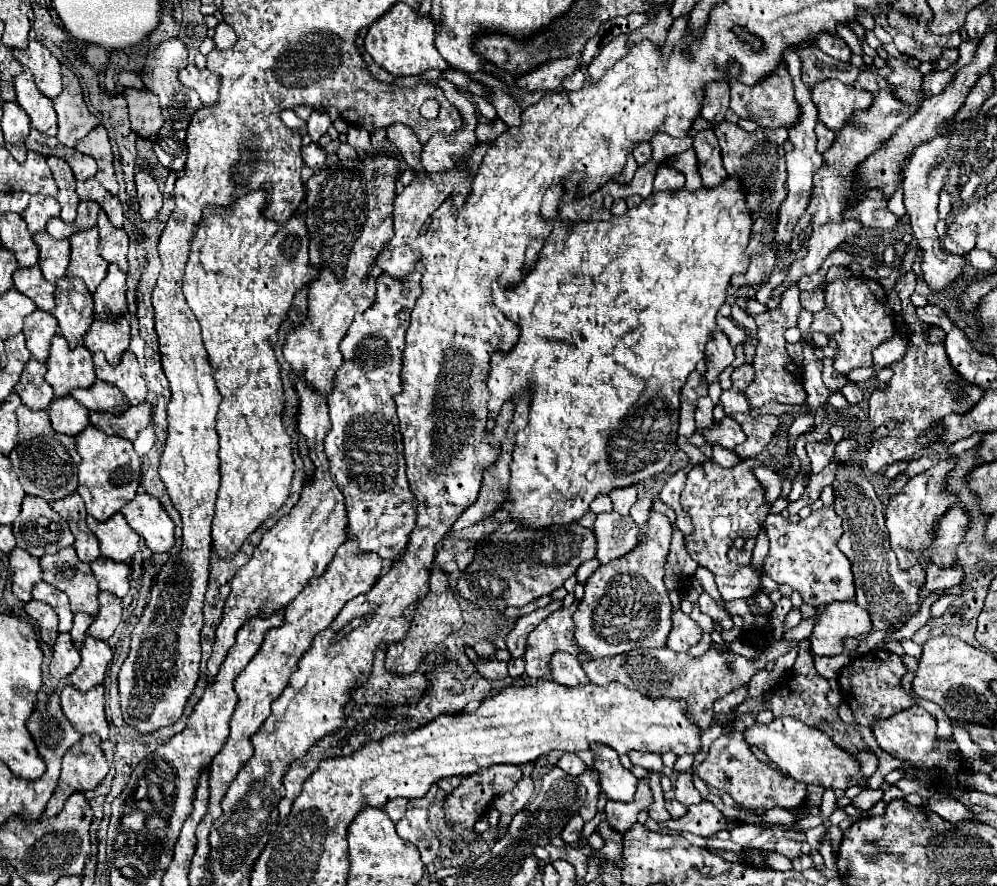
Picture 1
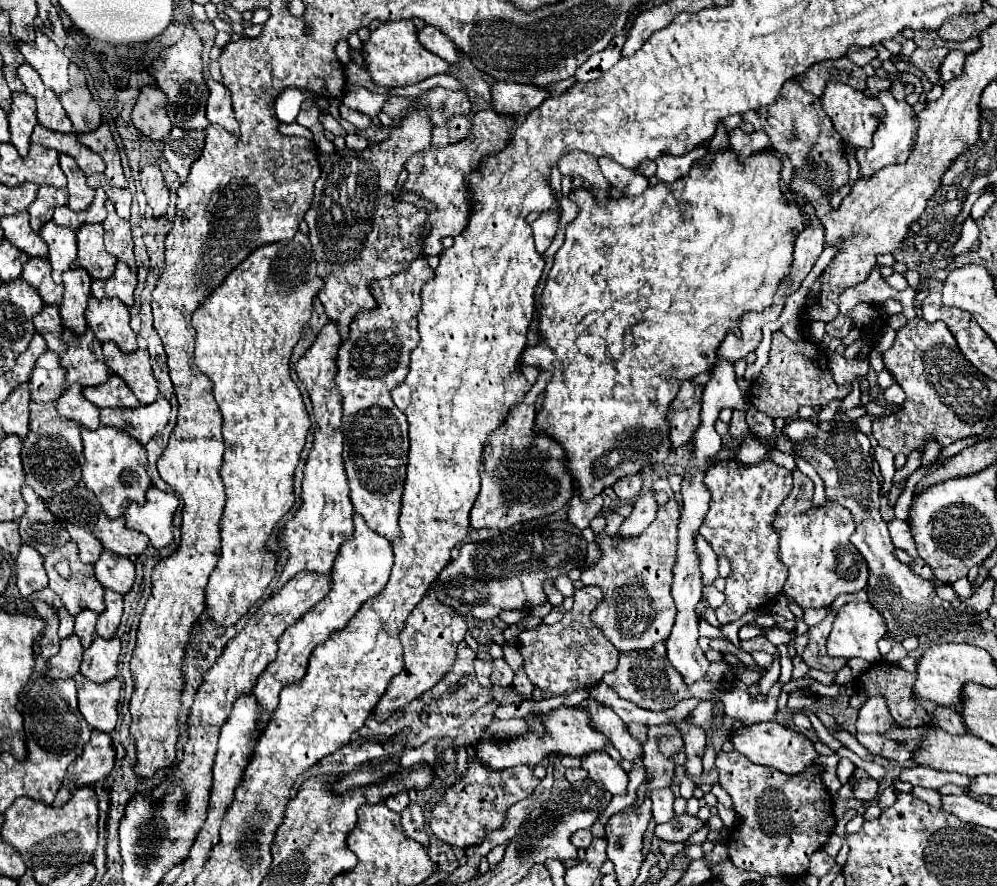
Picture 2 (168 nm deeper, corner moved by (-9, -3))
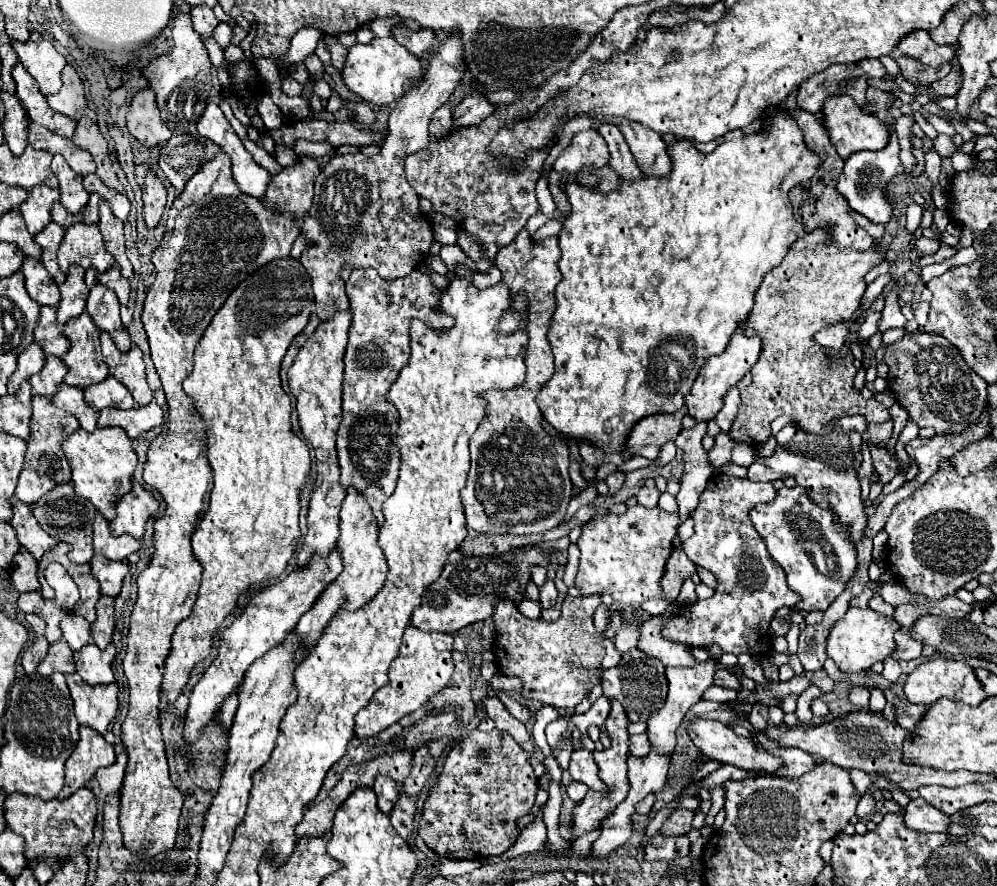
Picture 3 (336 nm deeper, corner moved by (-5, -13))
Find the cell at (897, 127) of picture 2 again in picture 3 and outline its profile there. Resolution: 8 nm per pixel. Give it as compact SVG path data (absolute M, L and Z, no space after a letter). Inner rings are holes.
M890 131L890 133L892 133L890 143L882 151L858 151L856 155L850 155L846 159L844 171L842 171L842 175L838 177L838 183L836 183L836 191L848 201L848 205L856 213L860 213L868 221L880 223L880 225L886 225L892 219L892 211L894 211L894 203L886 195L888 183L896 175L902 175L904 173L904 165L898 159L900 147L898 147L896 133L894 131Z

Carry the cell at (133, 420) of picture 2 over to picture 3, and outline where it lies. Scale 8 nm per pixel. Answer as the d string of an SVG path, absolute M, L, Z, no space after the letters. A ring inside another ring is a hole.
M152 401L144 407L134 407L128 411L104 409L100 411L98 427L122 427L130 439L136 439L142 437L146 431L162 425L162 421L162 409L156 405L156 401Z

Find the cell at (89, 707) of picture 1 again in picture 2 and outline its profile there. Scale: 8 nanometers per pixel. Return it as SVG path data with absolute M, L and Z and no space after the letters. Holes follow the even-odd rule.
M76 673L72 677L78 689L78 707L88 725L102 733L112 733L118 721L118 699L120 699L120 683L118 679L110 679L106 683L88 681L84 675Z

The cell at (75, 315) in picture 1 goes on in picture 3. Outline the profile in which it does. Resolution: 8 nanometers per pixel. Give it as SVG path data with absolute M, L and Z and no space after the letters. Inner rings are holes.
M70 267L66 281L60 285L60 305L58 305L58 321L64 325L68 319L82 315L86 307L88 287L84 283L84 269L82 267Z

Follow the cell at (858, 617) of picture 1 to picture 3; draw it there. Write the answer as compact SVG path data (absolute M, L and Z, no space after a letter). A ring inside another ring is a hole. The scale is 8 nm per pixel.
M850 607L848 613L832 627L828 643L826 643L826 653L830 659L834 659L840 671L862 673L862 671L868 671L876 661L884 661L886 657L894 655L896 631L900 631L900 625L894 621L894 617L880 615L868 607L866 609Z

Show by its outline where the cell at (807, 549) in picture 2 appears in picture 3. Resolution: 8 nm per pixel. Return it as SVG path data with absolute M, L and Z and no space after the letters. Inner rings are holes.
M796 485L792 489L778 489L772 503L760 503L750 509L750 521L758 535L764 537L772 559L784 569L788 587L802 595L802 601L794 611L824 611L844 591L856 571L856 549L848 543L848 531L836 523L836 515L818 507L804 487ZM812 559L816 559L816 563Z

